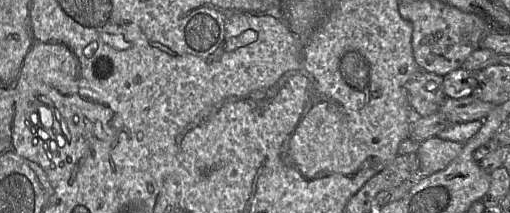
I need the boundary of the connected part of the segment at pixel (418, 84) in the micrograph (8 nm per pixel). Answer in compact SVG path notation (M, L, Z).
M420 71L405 85L409 103L418 117L427 117L440 111L446 95L443 76Z

